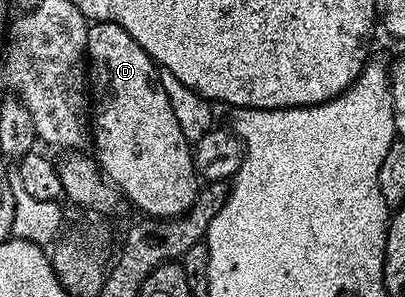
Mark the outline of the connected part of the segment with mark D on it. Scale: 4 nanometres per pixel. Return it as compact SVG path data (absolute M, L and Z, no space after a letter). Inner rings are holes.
M96 22L87 32L88 74L92 79L92 132L96 161L105 177L116 187L127 203L130 202L148 218L178 218L192 208L198 198L200 177L194 167L194 151L186 141L168 95L161 87L159 67L124 32L120 24Z

